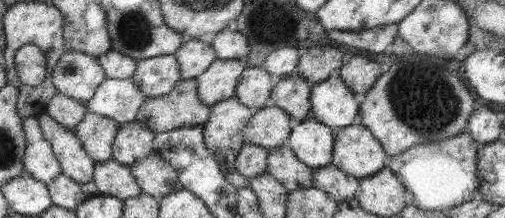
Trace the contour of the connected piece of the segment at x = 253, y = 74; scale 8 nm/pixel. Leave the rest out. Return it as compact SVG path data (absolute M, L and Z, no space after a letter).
M246 68L240 74L234 90L239 104L252 110L262 109L272 88L270 76L259 68Z

